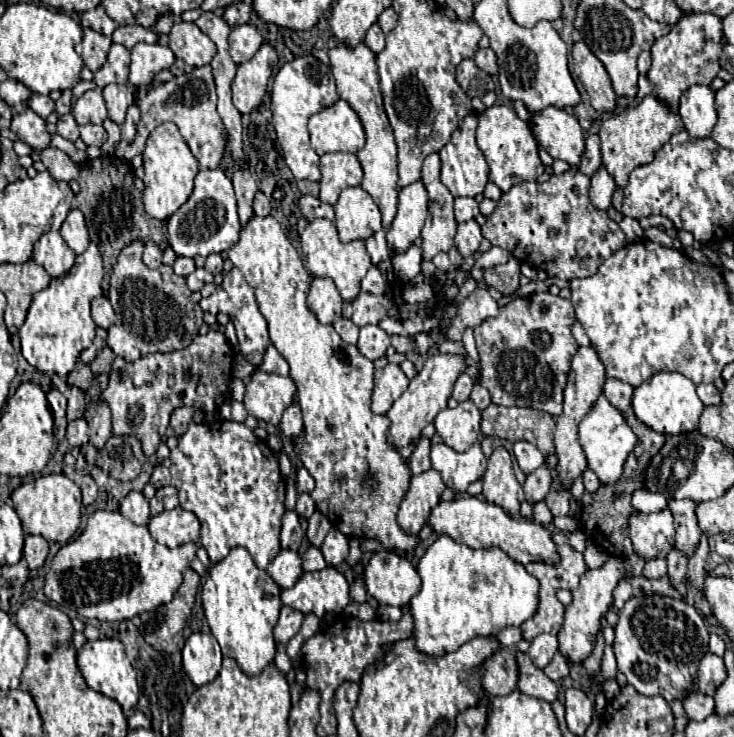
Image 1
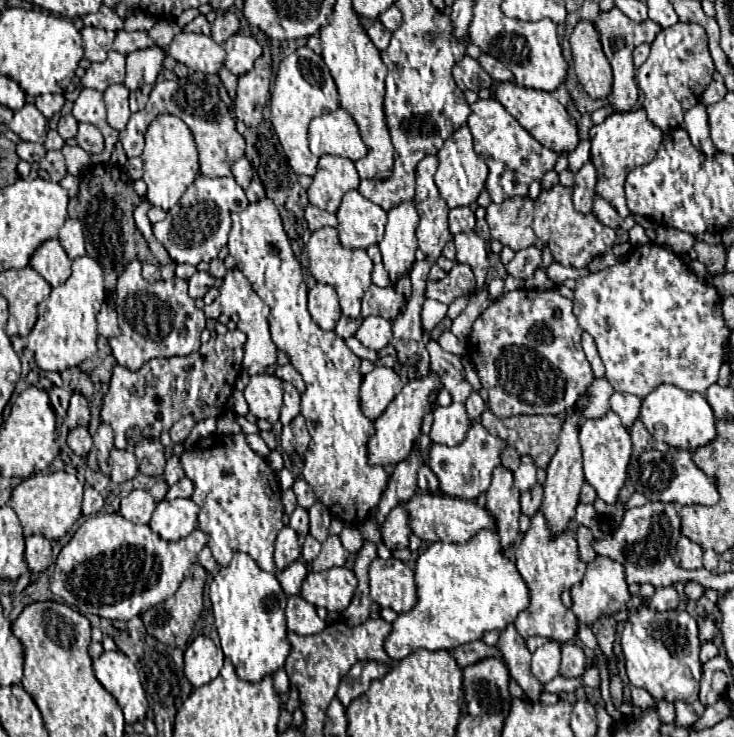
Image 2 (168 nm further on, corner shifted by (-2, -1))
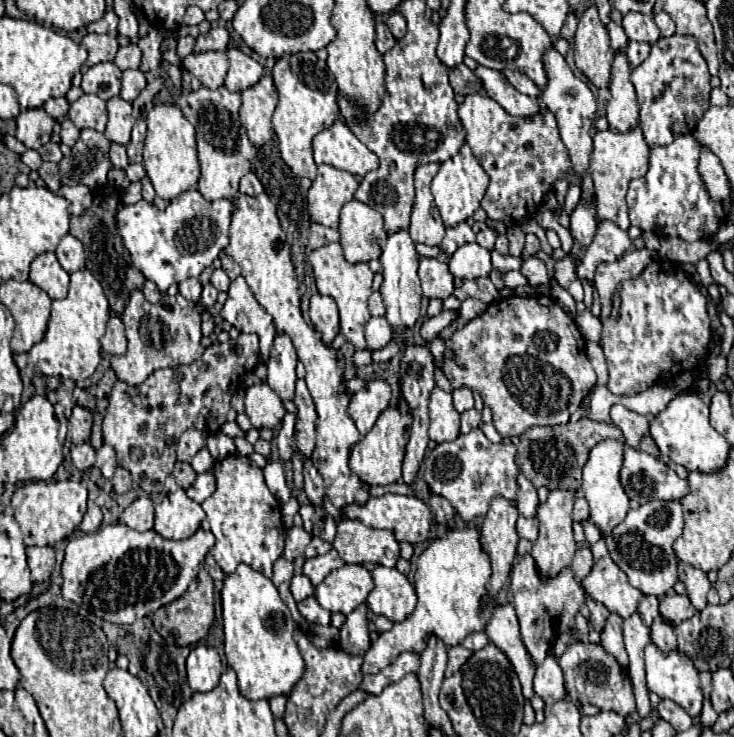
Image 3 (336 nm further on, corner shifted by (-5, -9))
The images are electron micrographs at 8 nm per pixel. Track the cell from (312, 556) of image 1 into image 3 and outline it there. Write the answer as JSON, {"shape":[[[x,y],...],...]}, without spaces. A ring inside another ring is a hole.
{"shape":[[[312,537],[310,545],[306,547],[306,557],[316,557],[316,555],[324,555],[324,553],[328,553],[330,549],[332,549],[332,545],[330,545],[330,543],[322,541],[320,537]]]}

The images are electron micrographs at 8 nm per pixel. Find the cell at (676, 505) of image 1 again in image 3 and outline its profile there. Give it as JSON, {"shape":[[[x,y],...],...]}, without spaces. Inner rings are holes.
{"shape":[[[680,563],[678,565],[678,579],[684,583],[686,595],[692,601],[692,605],[696,607],[696,611],[702,611],[706,607],[706,595],[710,589],[710,581],[708,581],[706,573],[702,573],[696,567],[688,567],[688,565]]]}

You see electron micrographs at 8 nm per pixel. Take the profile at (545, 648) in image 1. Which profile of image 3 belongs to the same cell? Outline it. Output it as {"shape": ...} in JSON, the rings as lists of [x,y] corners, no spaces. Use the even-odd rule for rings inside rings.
{"shape":[[[548,657],[534,675],[534,691],[544,699],[546,705],[552,705],[566,697],[564,689],[564,677],[558,661],[554,657]]]}

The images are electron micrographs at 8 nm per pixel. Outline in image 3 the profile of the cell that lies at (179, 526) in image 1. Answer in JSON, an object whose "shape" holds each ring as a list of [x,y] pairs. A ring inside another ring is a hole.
{"shape":[[[178,489],[156,505],[154,531],[166,539],[188,539],[196,533],[204,517],[204,509],[192,501],[184,489]]]}

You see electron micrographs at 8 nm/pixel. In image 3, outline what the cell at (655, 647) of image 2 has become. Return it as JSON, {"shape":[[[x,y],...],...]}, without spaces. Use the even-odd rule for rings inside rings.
{"shape":[[[654,643],[646,645],[644,649],[646,657],[646,681],[648,689],[660,695],[662,699],[672,699],[676,701],[682,709],[688,711],[690,717],[698,717],[702,711],[702,691],[700,691],[700,681],[698,681],[698,671],[692,667],[692,661],[678,651],[672,651],[670,655],[662,655]]]}

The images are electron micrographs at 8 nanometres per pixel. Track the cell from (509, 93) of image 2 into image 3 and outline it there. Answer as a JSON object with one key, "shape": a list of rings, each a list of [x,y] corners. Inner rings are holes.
{"shape":[[[478,65],[474,69],[474,73],[482,81],[486,93],[492,99],[496,99],[504,107],[504,111],[508,111],[510,115],[514,115],[514,117],[528,117],[528,115],[536,115],[536,111],[540,111],[538,99],[532,99],[528,95],[518,93],[510,85],[510,81],[504,77],[502,71]]]}

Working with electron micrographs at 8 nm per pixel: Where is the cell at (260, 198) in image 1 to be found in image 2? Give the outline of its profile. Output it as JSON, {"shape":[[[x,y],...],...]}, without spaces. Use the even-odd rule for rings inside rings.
{"shape":[[[255,177],[253,179],[253,183],[247,187],[247,199],[251,201],[251,203],[257,203],[257,201],[263,201],[265,199],[265,189],[263,189],[263,185],[261,185],[261,181]]]}

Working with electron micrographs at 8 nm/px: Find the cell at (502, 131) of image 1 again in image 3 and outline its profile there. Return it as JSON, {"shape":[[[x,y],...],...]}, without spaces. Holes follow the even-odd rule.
{"shape":[[[474,93],[466,95],[458,109],[458,117],[466,129],[466,143],[470,145],[472,155],[490,177],[490,185],[480,201],[488,219],[512,227],[524,217],[534,217],[544,195],[570,171],[568,149],[560,139],[556,119],[550,109],[542,105],[532,117],[512,117],[492,97]]]}

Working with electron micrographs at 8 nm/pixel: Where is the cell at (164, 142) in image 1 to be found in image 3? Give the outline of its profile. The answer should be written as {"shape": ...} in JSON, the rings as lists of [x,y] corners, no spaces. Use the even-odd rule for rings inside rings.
{"shape":[[[160,103],[148,109],[146,113],[146,143],[144,143],[144,167],[146,173],[164,201],[174,199],[176,195],[194,187],[200,179],[200,163],[196,153],[196,139],[192,123],[182,115],[180,107],[172,103]]]}

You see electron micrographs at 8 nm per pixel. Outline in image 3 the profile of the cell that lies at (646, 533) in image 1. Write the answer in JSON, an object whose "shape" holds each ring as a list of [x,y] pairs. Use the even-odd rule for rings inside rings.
{"shape":[[[652,499],[638,509],[630,509],[626,519],[606,535],[606,547],[614,563],[628,575],[632,587],[640,589],[644,595],[666,595],[674,583],[676,575],[676,555],[672,543],[682,535],[684,529],[684,511],[680,501],[660,501]]]}

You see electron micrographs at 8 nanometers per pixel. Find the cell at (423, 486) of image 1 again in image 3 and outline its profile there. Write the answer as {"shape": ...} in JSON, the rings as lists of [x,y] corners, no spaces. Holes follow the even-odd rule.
{"shape":[[[342,519],[338,523],[338,533],[332,545],[344,563],[378,563],[384,567],[396,567],[396,561],[400,559],[400,547],[392,531],[372,529],[356,519]]]}

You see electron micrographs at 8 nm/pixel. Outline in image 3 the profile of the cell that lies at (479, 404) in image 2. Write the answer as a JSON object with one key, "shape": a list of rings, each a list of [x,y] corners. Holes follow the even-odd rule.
{"shape":[[[476,409],[464,411],[464,413],[462,413],[462,419],[460,419],[460,433],[468,433],[468,431],[472,431],[474,427],[478,427],[478,425],[482,423],[480,417],[482,417],[482,415],[480,415]]]}

